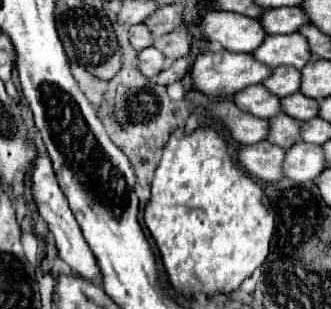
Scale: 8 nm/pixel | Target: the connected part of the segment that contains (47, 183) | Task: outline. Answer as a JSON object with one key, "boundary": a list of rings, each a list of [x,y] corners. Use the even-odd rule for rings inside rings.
{"boundary":[[[38,155],[36,161],[34,161],[34,169],[32,169],[32,195],[34,195],[34,201],[38,203],[38,211],[40,211],[40,217],[48,223],[48,229],[54,237],[54,243],[58,247],[58,253],[60,253],[60,259],[66,261],[74,273],[82,275],[84,279],[88,281],[94,281],[94,279],[102,279],[102,273],[100,273],[100,267],[98,267],[98,261],[92,253],[92,249],[86,245],[86,239],[82,237],[82,231],[78,229],[78,223],[68,207],[68,201],[62,193],[62,189],[58,187],[58,181],[56,181],[56,175],[52,171],[52,163],[50,163],[50,157],[48,155]]]}

